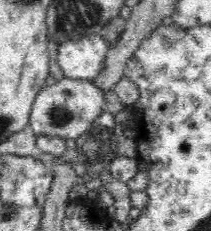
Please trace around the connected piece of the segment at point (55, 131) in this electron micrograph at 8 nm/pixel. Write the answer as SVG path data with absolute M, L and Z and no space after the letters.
M64 77L56 80L55 84L45 85L39 91L31 109L28 130L36 136L77 140L101 116L105 104L105 90L92 81Z

